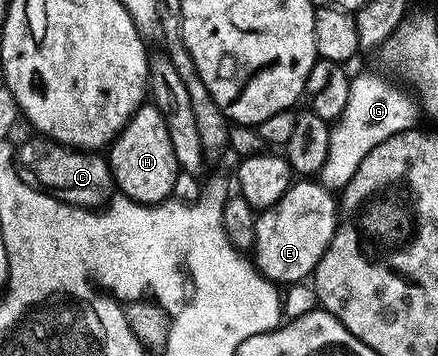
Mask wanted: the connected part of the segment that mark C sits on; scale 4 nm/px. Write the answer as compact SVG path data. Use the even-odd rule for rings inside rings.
M34 135L31 141L26 141L22 146L20 144L17 146L16 164L20 179L24 179L24 183L28 183L28 187L36 187L64 203L75 205L81 209L101 210L116 193L110 162L98 151L71 149L68 145L61 145L58 141L51 141L49 137Z

